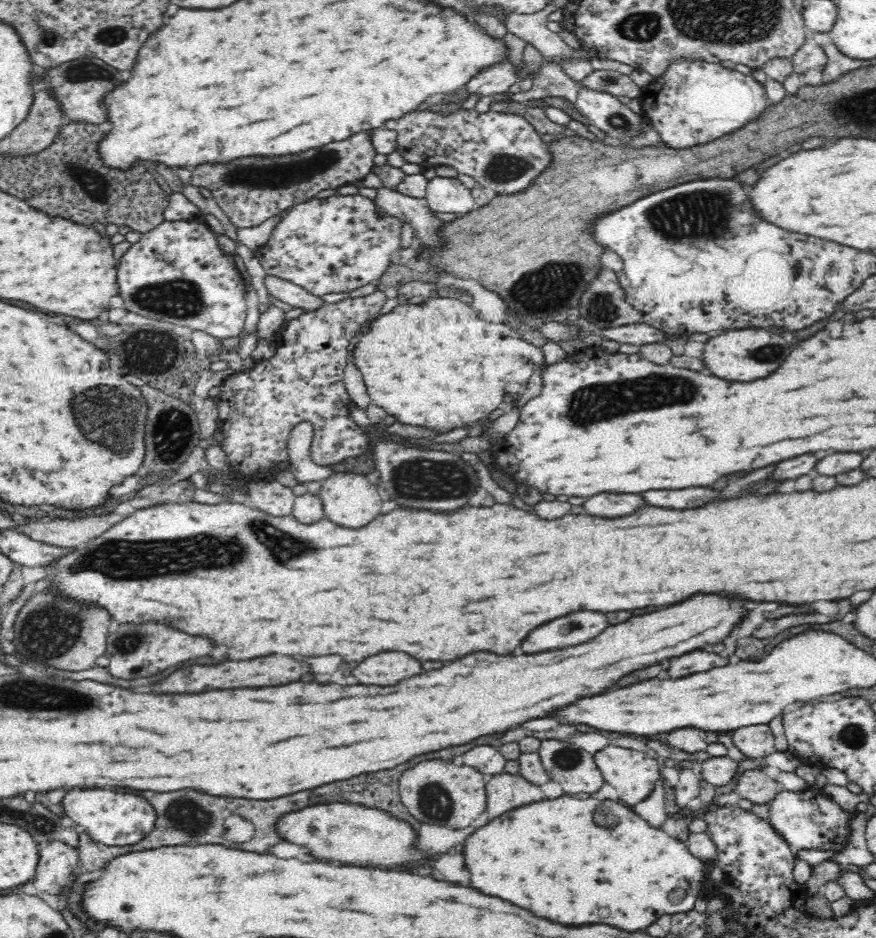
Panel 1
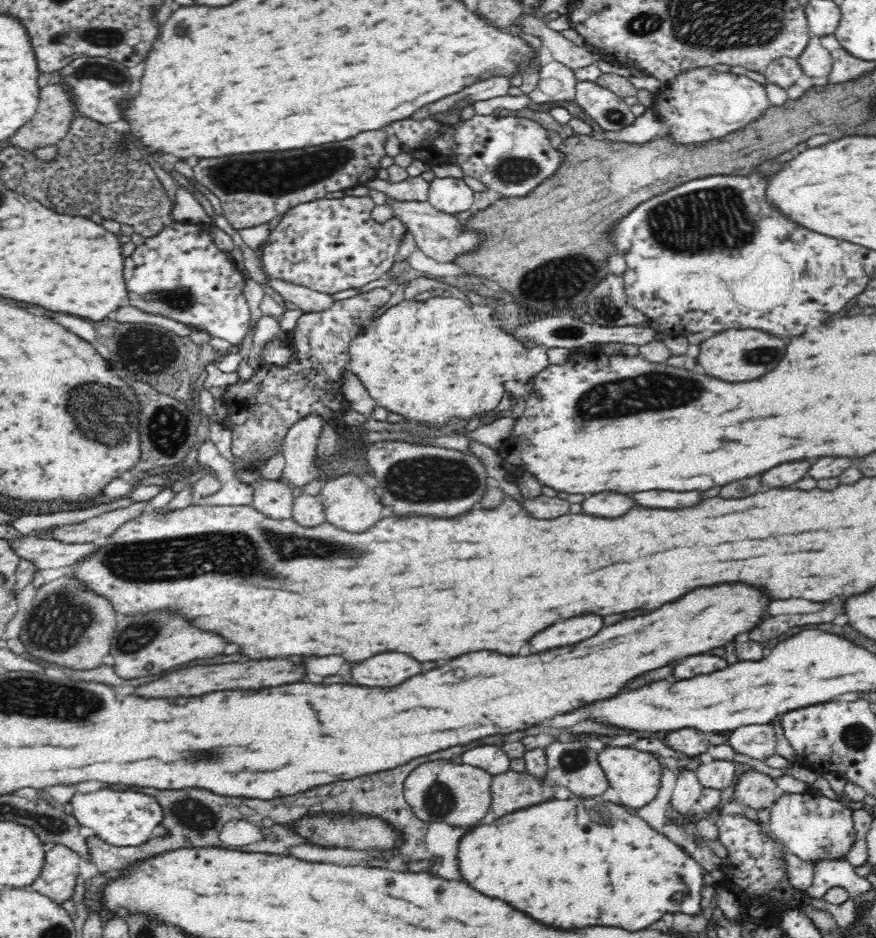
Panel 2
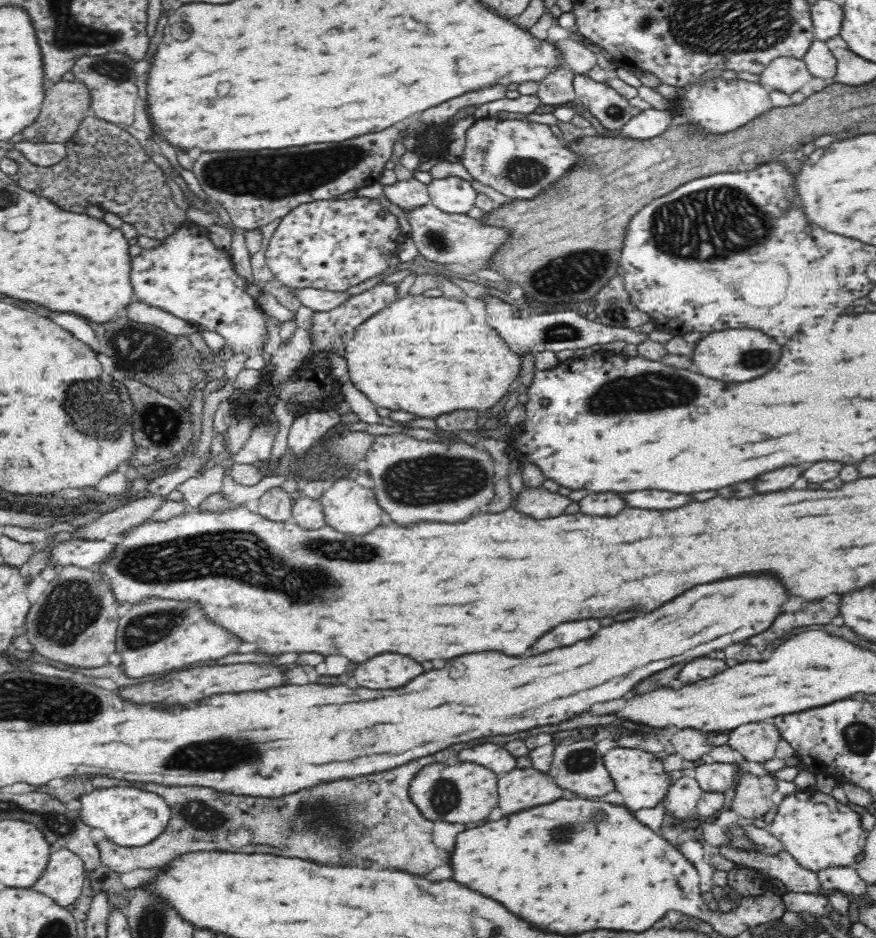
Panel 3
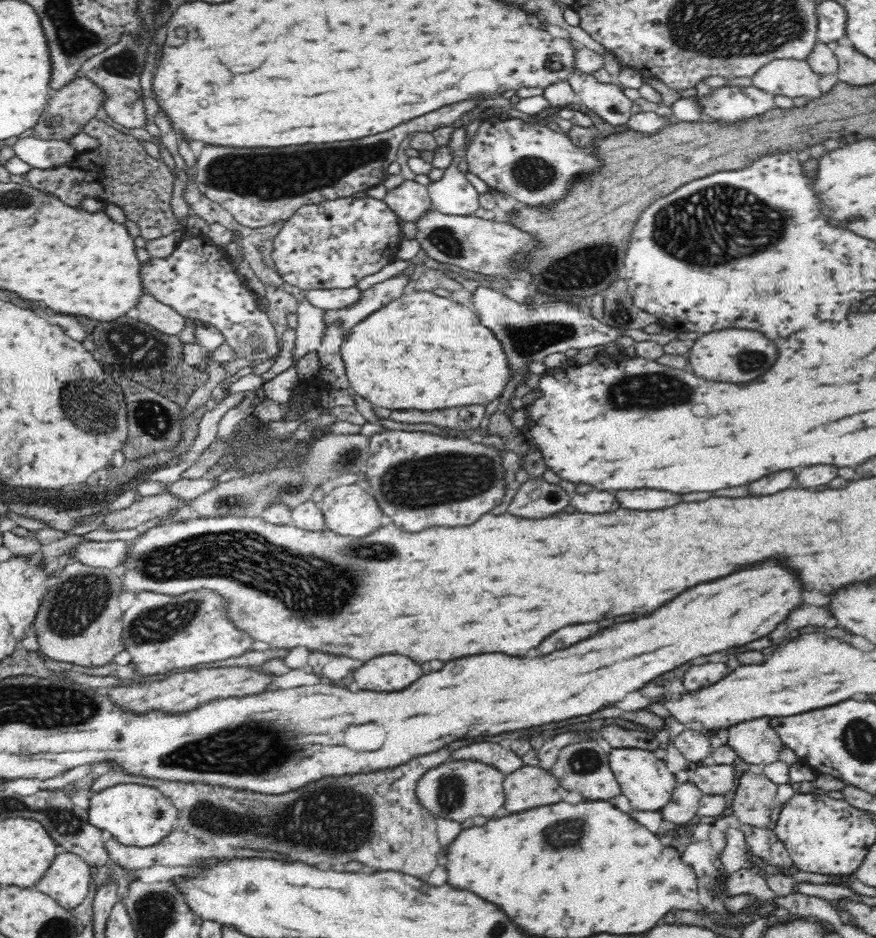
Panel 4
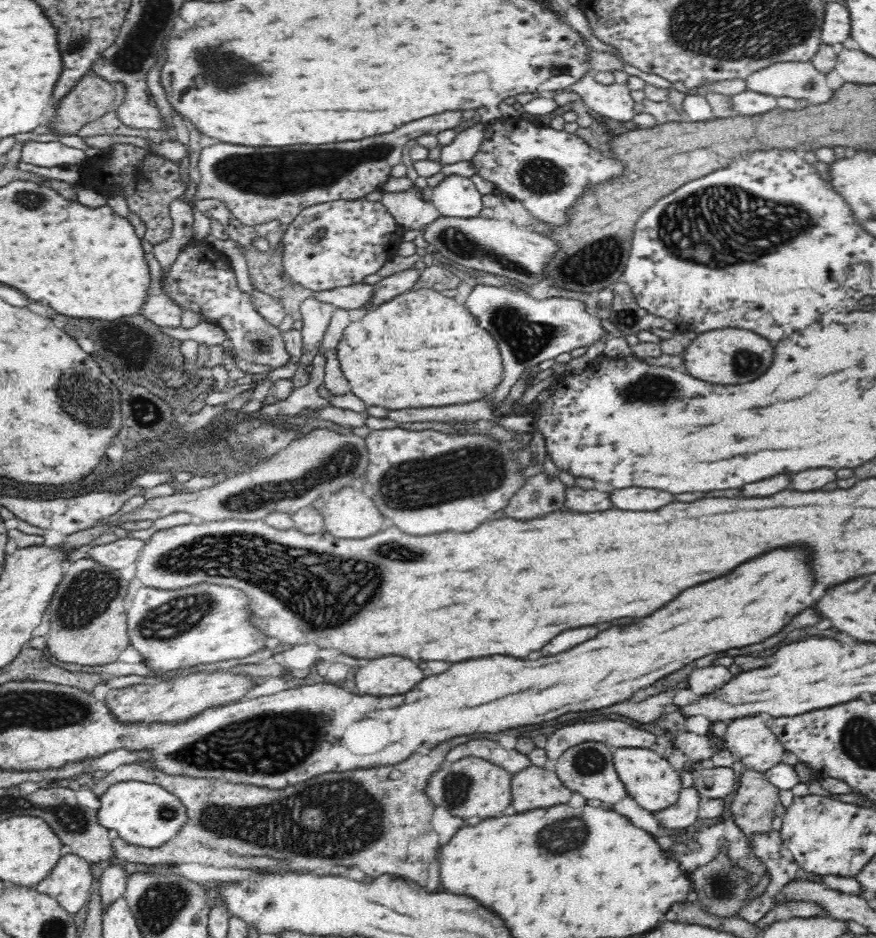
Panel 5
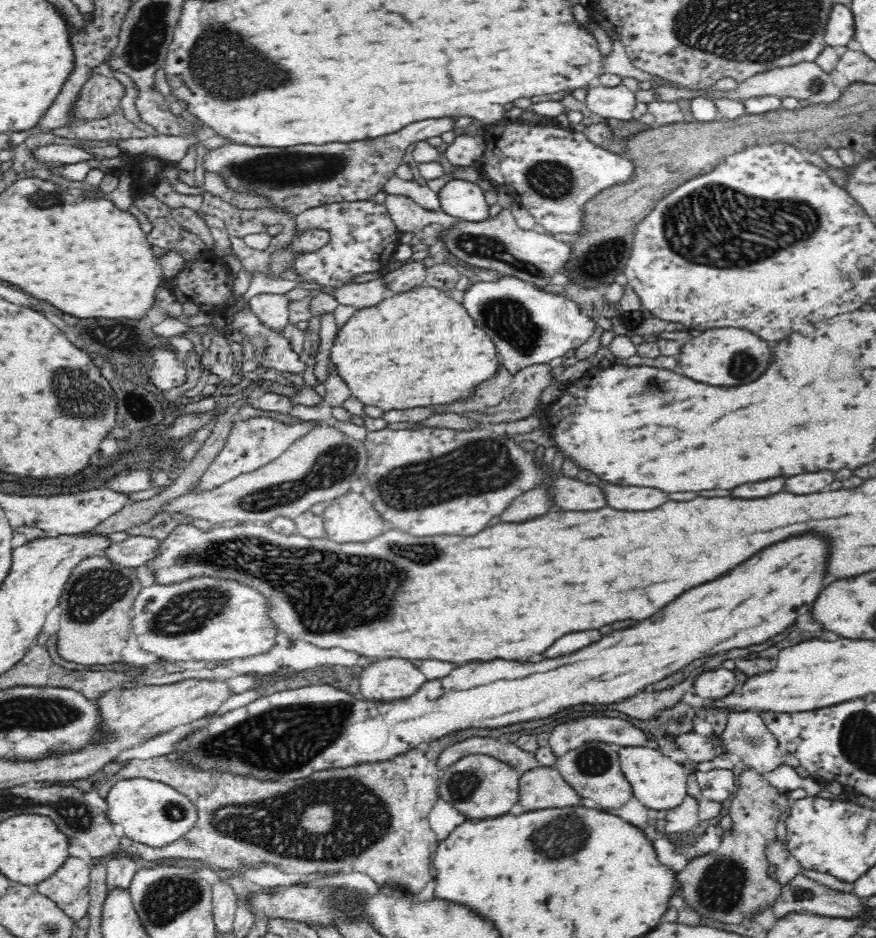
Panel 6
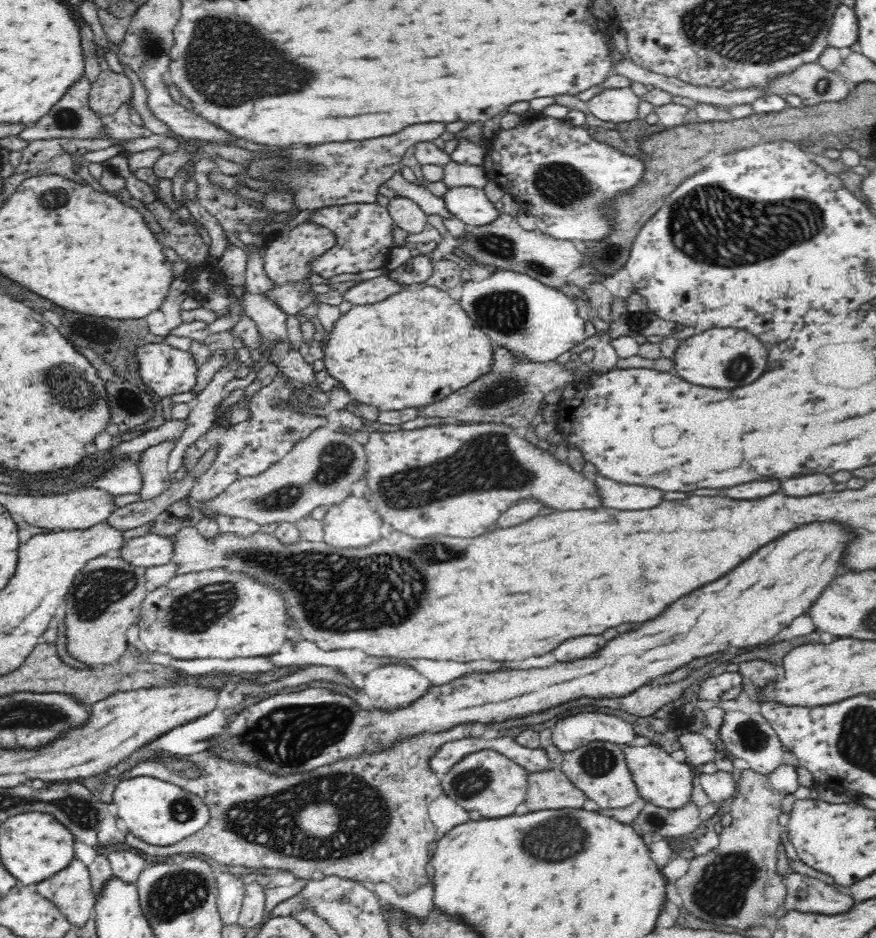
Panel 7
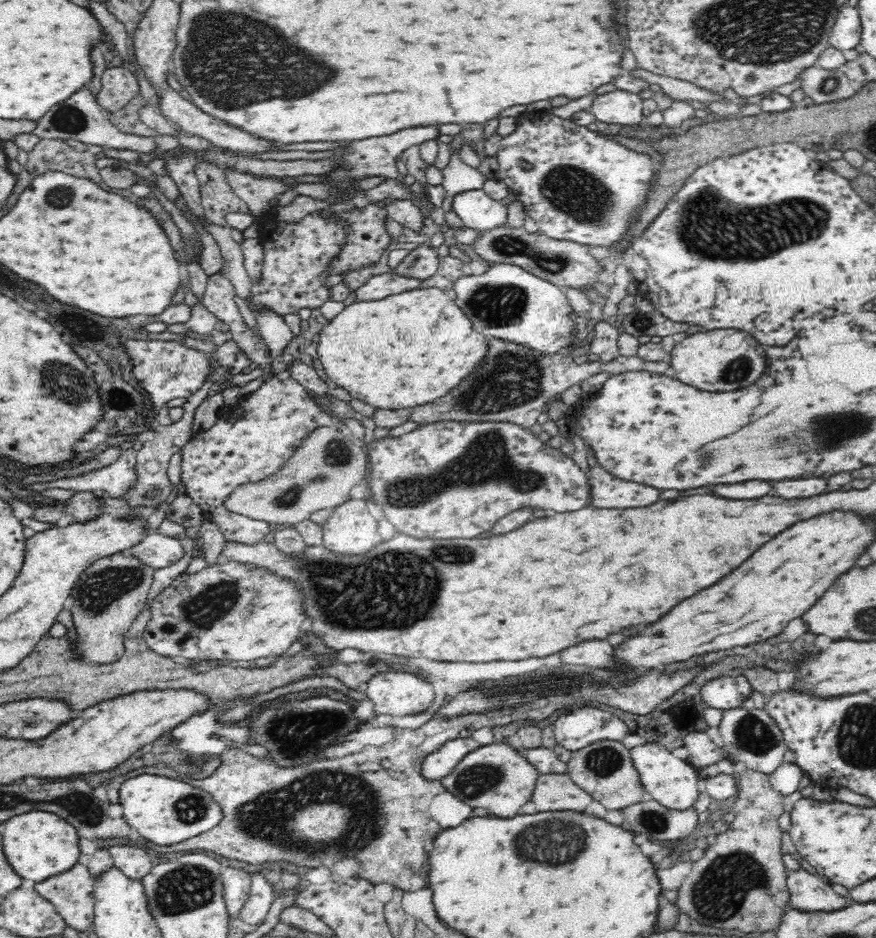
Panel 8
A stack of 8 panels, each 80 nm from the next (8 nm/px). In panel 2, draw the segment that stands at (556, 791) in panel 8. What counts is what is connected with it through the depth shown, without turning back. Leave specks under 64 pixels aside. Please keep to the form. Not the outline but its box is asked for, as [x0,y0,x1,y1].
[492,770,556,818]

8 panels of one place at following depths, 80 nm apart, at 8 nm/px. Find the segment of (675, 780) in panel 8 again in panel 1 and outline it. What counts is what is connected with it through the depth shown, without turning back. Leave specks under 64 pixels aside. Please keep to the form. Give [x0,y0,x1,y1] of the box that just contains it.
[596,746,660,806]

